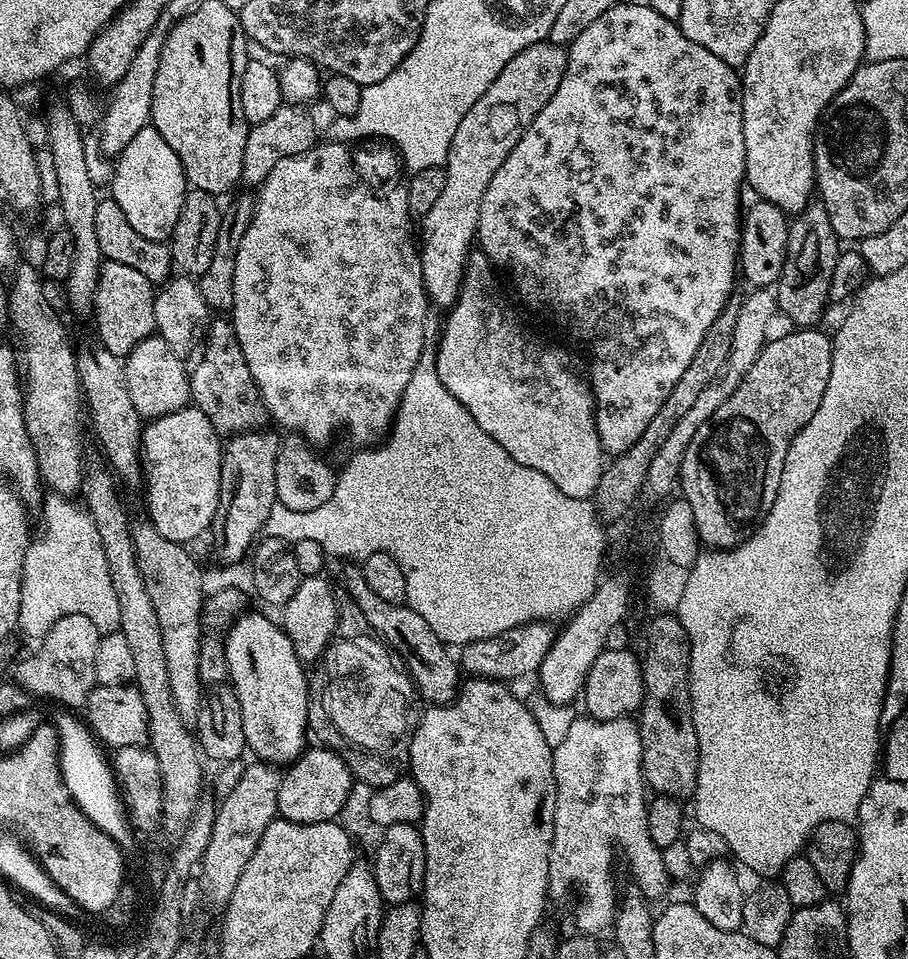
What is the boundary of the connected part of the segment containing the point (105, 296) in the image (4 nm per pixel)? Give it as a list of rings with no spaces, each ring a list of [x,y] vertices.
[[[104,260],[98,274],[98,290],[94,294],[92,312],[96,316],[98,343],[110,354],[126,358],[147,336],[156,332],[154,302],[157,289],[138,270],[122,266],[122,262]]]

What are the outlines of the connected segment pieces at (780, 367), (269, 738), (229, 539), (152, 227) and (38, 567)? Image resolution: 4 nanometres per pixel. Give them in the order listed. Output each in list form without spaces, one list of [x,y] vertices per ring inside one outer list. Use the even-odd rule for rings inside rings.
[[[819,327],[791,331],[765,343],[758,354],[758,362],[750,366],[744,381],[730,398],[726,398],[726,402],[722,402],[722,406],[718,406],[718,410],[714,410],[707,422],[698,426],[694,438],[690,438],[690,446],[686,446],[686,454],[680,463],[678,488],[684,491],[681,492],[682,499],[690,502],[701,545],[709,549],[735,548],[745,529],[765,511],[766,506],[775,502],[782,482],[786,450],[798,430],[814,418],[814,410],[818,410],[818,402],[822,402],[822,394],[826,394],[826,382],[830,382],[832,336],[820,332]]]
[[[245,611],[237,620],[232,623],[232,628],[228,632],[226,638],[226,662],[228,663],[228,680],[232,688],[238,694],[238,706],[242,706],[242,730],[246,730],[246,748],[249,753],[253,752],[257,761],[265,764],[275,764],[277,766],[287,766],[293,760],[299,758],[301,752],[305,751],[304,735],[308,732],[308,680],[304,677],[305,665],[298,658],[298,654],[294,650],[294,646],[290,642],[290,638],[285,634],[283,628],[275,619],[272,620],[268,616],[263,616],[260,612]]]
[[[268,431],[243,432],[240,436],[231,437],[220,454],[220,501],[212,519],[210,537],[217,558],[228,564],[249,555],[250,549],[265,531],[270,510],[277,504],[274,466],[282,440],[279,435],[276,437]]]
[[[149,126],[130,138],[126,150],[120,152],[115,164],[111,199],[116,201],[138,234],[151,240],[167,241],[178,222],[178,214],[182,214],[182,202],[190,187],[178,154],[170,150],[166,138],[162,138],[156,128]]]
[[[53,491],[43,497],[40,506],[44,526],[24,553],[20,575],[19,629],[33,640],[40,640],[58,619],[82,614],[92,619],[98,617],[101,631],[115,631],[120,624],[121,610],[110,579],[102,538],[92,515],[81,503]]]

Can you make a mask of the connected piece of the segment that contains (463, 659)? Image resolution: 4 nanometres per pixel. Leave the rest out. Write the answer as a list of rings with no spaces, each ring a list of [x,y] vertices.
[[[525,622],[511,628],[506,628],[504,631],[491,636],[467,641],[467,643],[461,647],[464,649],[461,650],[460,656],[458,652],[459,667],[463,669],[469,677],[499,680],[501,682],[513,682],[512,680],[516,679],[516,681],[519,681],[521,678],[524,678],[519,678],[519,676],[524,676],[527,672],[532,672],[532,674],[539,673],[540,667],[542,666],[542,658],[546,658],[546,654],[550,650],[553,640],[556,639],[557,629],[555,627],[551,628],[548,624],[536,623],[540,622]]]

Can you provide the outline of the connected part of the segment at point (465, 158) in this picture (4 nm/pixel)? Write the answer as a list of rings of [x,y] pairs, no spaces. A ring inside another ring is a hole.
[[[551,42],[531,44],[526,50],[522,50],[510,60],[478,102],[470,106],[466,112],[466,118],[462,118],[458,126],[458,134],[454,134],[454,142],[450,144],[448,151],[448,163],[444,168],[446,174],[446,187],[442,190],[438,202],[434,202],[430,214],[426,214],[418,224],[418,251],[420,253],[420,265],[422,266],[422,278],[424,289],[428,291],[429,301],[443,310],[451,309],[456,299],[460,297],[460,288],[464,284],[464,273],[468,261],[474,251],[474,241],[477,239],[476,227],[478,226],[478,214],[482,210],[482,198],[486,195],[486,186],[490,186],[490,178],[510,158],[510,150],[522,138],[522,134],[538,118],[542,106],[554,98],[554,90],[564,77],[564,67],[568,65],[568,53],[561,45]]]

